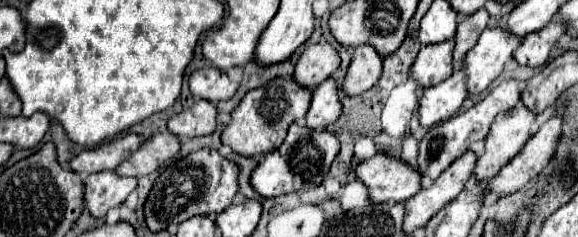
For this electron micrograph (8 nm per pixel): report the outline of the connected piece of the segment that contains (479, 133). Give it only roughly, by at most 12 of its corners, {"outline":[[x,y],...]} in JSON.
{"outline":[[506,79],[482,101],[430,127],[416,167],[424,187],[484,139],[490,121],[520,101]]}

